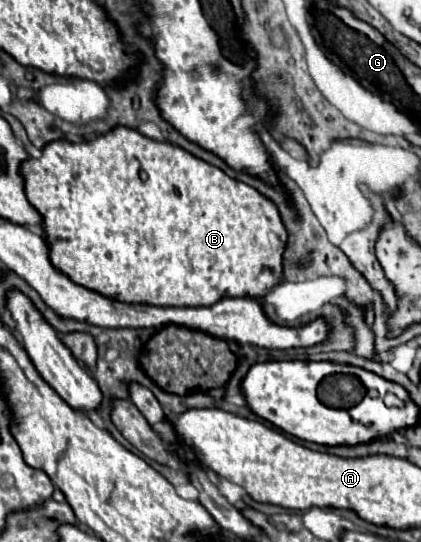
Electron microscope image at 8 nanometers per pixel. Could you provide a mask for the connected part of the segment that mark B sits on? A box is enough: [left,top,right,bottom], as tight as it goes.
[19,126,287,306]

